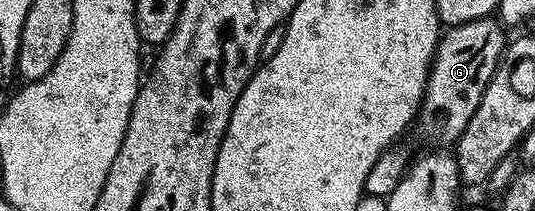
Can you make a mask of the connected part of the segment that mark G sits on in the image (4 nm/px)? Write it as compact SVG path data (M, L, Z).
M493 18L454 24L442 35L441 41L437 44L437 53L433 55L433 65L429 68L429 81L425 84L425 97L421 100L419 113L421 132L427 139L452 145L460 138L496 72L497 64L507 45L505 35L507 35L506 29Z

